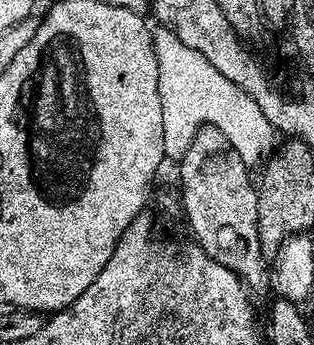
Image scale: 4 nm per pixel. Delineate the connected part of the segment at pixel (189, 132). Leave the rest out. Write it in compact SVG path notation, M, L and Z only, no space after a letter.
M158 27L153 32L153 45L155 46L155 58L159 62L159 98L163 102L163 146L165 147L165 155L169 158L179 158L189 149L189 143L197 137L197 130L202 126L217 128L231 142L231 146L235 146L237 153L243 158L243 162L250 166L256 166L262 163L261 155L272 153L275 148L273 144L273 136L275 130L271 126L271 122L267 122L267 118L263 118L263 110L259 110L259 106L255 106L255 98L251 98L251 94L247 94L243 90L239 90L239 86L235 86L235 82L230 82L228 78L223 78L223 74L219 74L219 70L215 70L215 66L211 66L211 62L207 62L207 58L203 58L203 54L199 54L199 50L191 50L191 46L183 46L183 42L175 35L170 28Z

